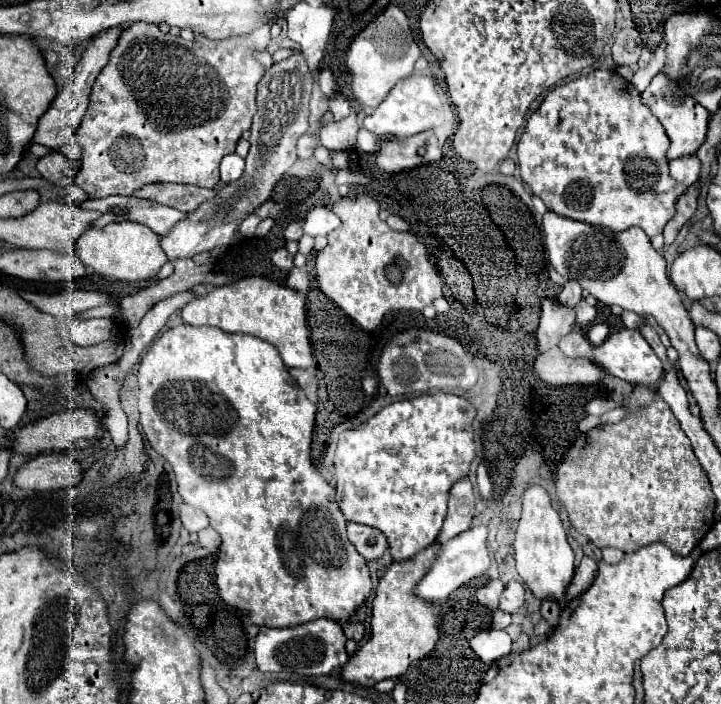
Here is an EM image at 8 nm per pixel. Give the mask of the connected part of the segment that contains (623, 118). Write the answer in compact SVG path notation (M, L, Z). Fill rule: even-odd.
M600 69L600 71L592 71L584 77L578 77L566 85L560 85L556 89L552 89L546 99L542 101L542 105L528 117L526 121L526 129L518 141L518 165L520 165L520 179L530 187L532 195L540 197L544 201L544 205L562 215L562 217L570 217L570 219L576 219L576 221L584 221L584 223L590 223L590 225L598 225L598 227L610 227L612 231L624 231L632 225L644 229L644 233L648 237L654 237L656 233L662 233L664 225L674 217L676 213L676 201L680 195L686 193L686 187L676 183L672 177L670 177L670 171L668 171L668 157L666 157L666 151L670 147L670 139L662 127L662 123L652 115L652 111L648 107L644 107L644 103L640 101L640 93L632 87L630 81L622 79L618 73L614 73L614 69Z

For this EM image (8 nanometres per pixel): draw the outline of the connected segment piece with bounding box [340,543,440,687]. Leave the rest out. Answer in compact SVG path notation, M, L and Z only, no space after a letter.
M438 543L428 549L416 553L412 559L394 561L384 579L380 579L376 589L376 599L372 601L372 619L370 619L370 639L348 659L348 663L340 669L340 675L358 685L372 687L382 679L398 679L406 673L406 669L426 657L436 641L438 641L438 625L440 625L440 609L416 599L412 595L416 583L426 575L428 567L434 563Z

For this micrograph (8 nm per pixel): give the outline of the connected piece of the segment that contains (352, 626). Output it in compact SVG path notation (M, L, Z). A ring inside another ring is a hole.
M346 621L344 623L344 633L348 639L354 639L354 641L362 641L364 639L364 625L360 621Z

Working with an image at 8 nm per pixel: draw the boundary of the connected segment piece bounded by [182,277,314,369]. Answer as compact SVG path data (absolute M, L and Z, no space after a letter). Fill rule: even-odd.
M246 277L232 285L212 289L208 295L192 299L182 309L182 319L188 325L214 325L226 333L248 333L270 341L282 355L286 367L310 367L314 355L307 327L306 297L290 287L282 287L268 277ZM250 293L250 299L246 299Z

